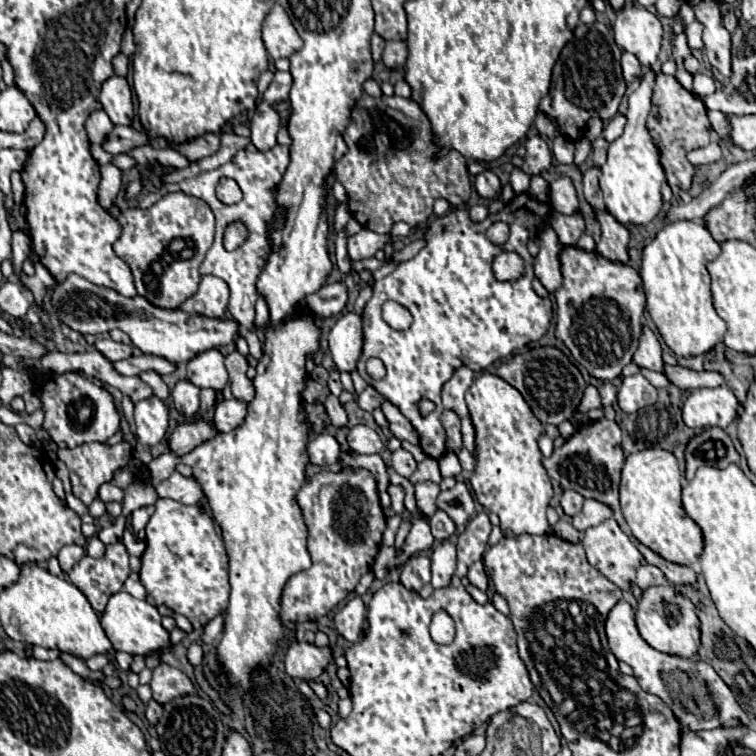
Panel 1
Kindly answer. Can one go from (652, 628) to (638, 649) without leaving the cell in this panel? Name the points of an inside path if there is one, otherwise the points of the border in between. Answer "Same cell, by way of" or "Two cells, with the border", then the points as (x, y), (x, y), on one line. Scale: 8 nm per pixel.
Two cells, with the border (635, 609), (635, 623), (638, 627), (638, 632), (640, 632), (640, 636), (652, 648), (666, 654), (684, 658), (693, 659), (696, 657)

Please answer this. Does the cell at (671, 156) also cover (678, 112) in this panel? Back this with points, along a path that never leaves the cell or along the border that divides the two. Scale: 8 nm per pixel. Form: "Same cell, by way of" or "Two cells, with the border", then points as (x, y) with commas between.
Same cell, by way of (670, 133)

